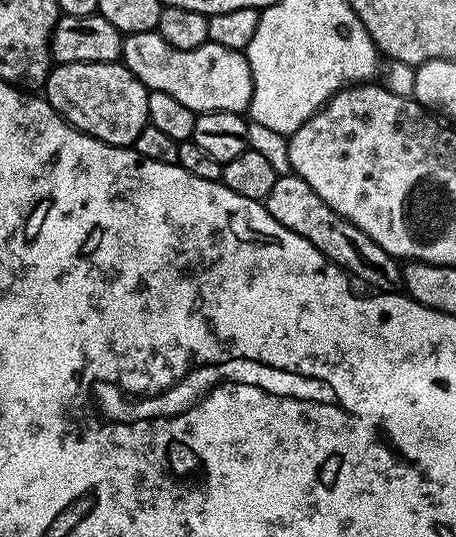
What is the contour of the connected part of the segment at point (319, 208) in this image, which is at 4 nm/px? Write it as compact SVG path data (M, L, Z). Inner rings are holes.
M292 174L278 175L275 186L271 186L271 194L267 194L263 203L271 214L271 218L275 218L275 222L279 222L279 226L287 226L287 230L307 238L307 242L311 242L311 246L315 246L315 250L323 253L333 264L338 264L354 281L362 280L363 283L370 284L370 289L381 292L400 291L404 287L401 274L402 265L397 258L387 254L383 250L383 246L379 246L370 236L363 234L363 230L359 230L359 226L355 226L350 220L343 218L335 210L331 210L331 206L327 206L323 202L323 198L319 198L319 194L315 194L315 190L311 190L311 186L307 186L307 182L303 182L303 178Z

